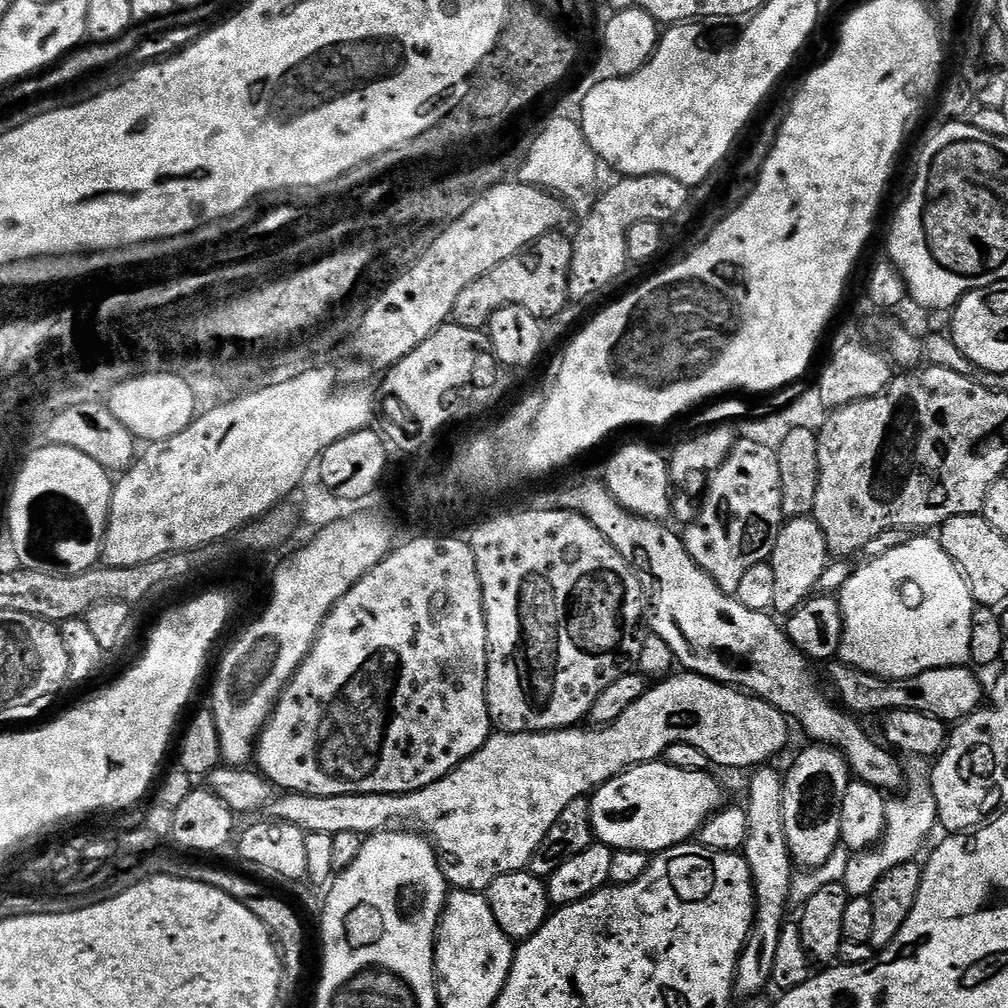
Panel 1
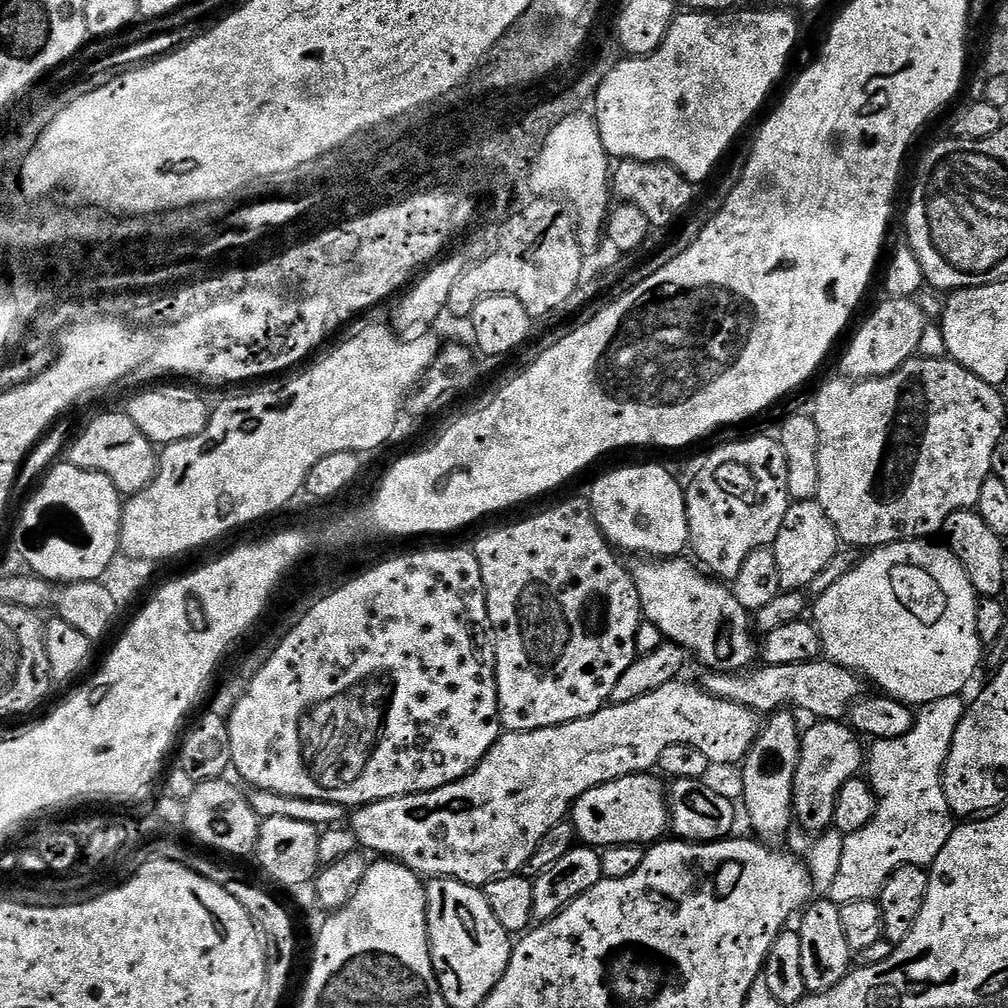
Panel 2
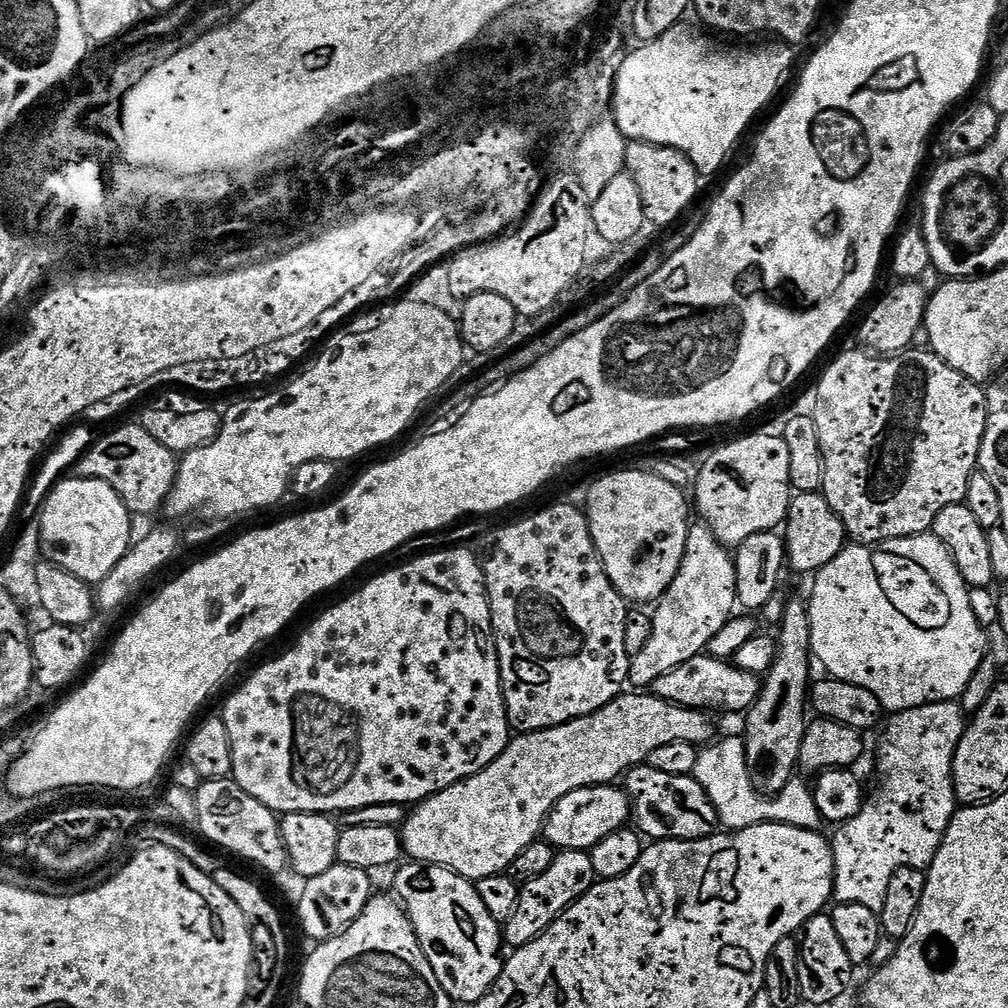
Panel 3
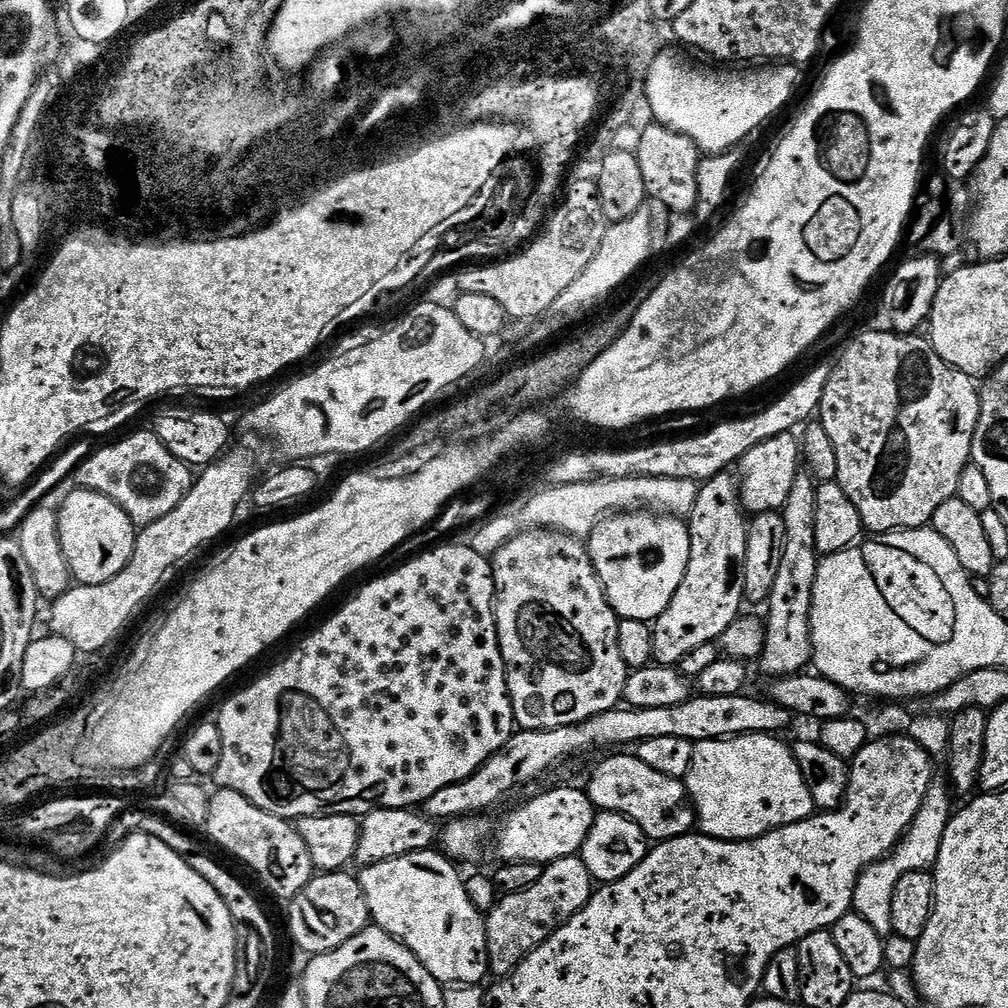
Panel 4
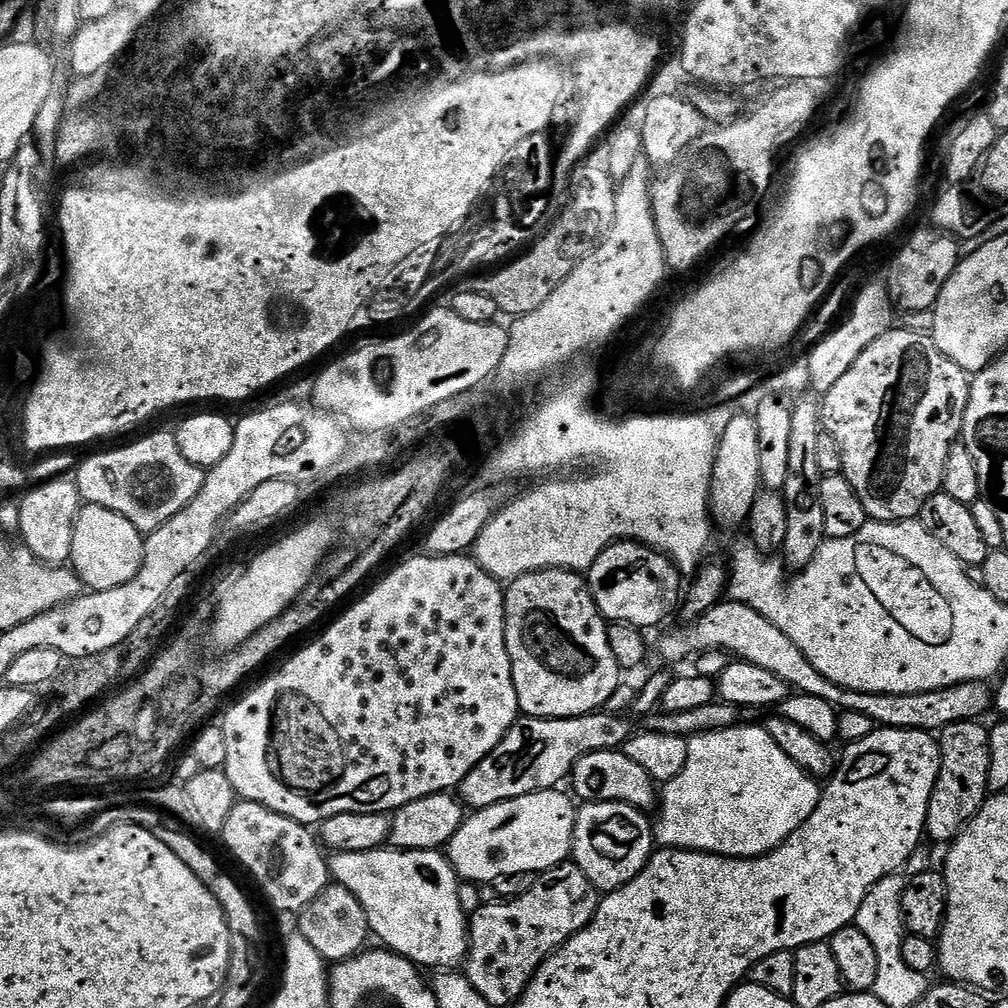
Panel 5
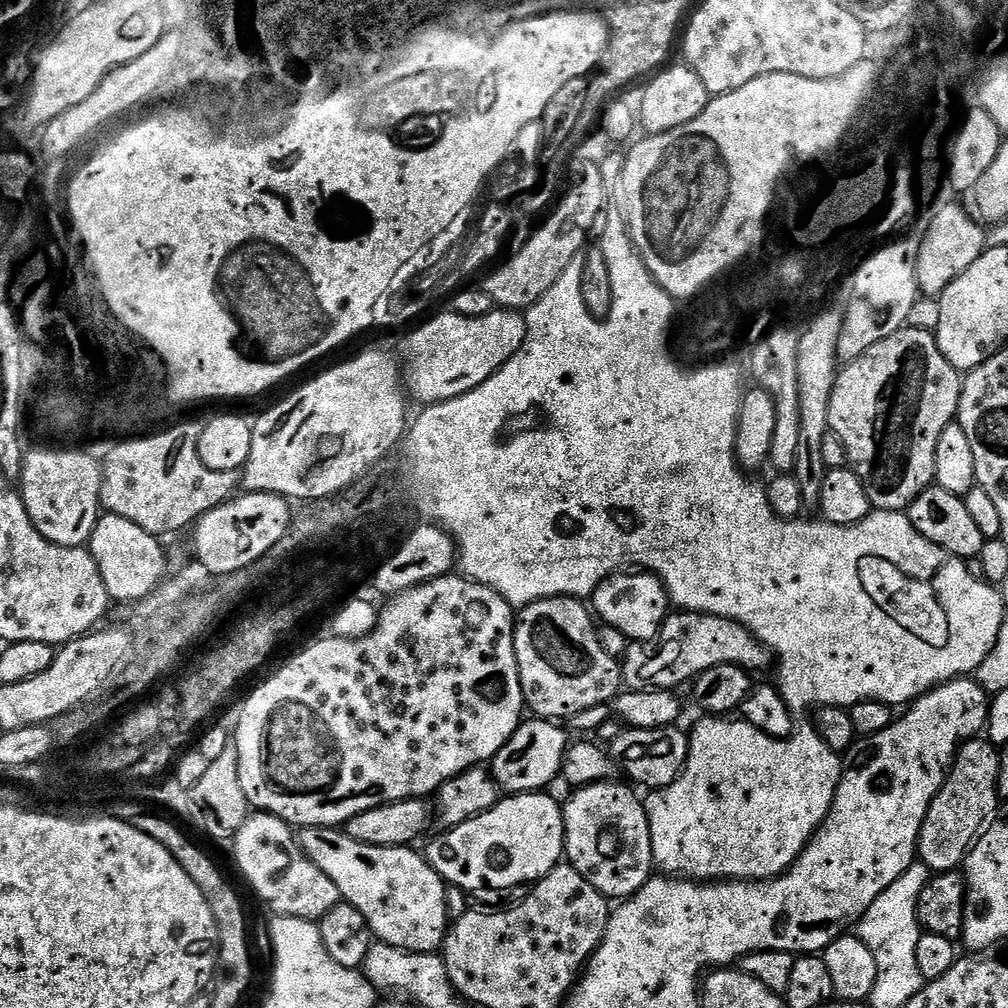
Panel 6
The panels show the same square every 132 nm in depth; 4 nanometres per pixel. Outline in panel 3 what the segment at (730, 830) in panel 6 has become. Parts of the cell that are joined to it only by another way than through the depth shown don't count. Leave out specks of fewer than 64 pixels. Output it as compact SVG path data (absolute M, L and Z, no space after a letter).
M736 735L718 740L699 749L700 757L696 763L694 775L702 790L706 790L710 802L714 802L714 810L718 810L718 818L725 829L749 828L755 824L769 822L789 824L799 828L819 829L821 827L822 821L816 805L816 797L809 785L807 788L800 778L793 778L781 792L775 794L759 792L752 784L748 773L743 739Z

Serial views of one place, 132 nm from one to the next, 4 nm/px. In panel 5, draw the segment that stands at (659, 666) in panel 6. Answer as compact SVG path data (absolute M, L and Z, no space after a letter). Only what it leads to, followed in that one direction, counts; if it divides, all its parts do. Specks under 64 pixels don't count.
M723 600L691 621L689 628L672 632L660 644L660 656L676 664L687 658L691 652L701 654L710 650L721 650L748 664L760 666L786 682L797 693L816 696L826 700L839 711L865 714L873 725L894 729L920 729L937 733L954 722L981 719L994 702L989 685L983 681L955 684L954 687L939 688L936 691L918 694L874 695L873 692L851 691L838 687L811 666L798 646L774 626L764 615L758 614L748 604L736 600Z

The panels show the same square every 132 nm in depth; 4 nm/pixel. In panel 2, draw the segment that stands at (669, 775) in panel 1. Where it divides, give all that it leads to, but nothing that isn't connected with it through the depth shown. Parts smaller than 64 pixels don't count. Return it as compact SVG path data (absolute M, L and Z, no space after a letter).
M652 774L623 776L582 794L572 805L570 823L576 827L577 837L588 846L651 846L665 835L664 831L669 831L670 800L665 785L663 788Z

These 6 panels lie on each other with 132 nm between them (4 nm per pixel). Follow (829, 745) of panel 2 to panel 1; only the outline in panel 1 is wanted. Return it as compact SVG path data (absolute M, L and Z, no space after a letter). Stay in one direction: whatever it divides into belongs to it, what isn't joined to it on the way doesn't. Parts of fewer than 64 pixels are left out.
M813 743L812 748L808 748L805 752L800 752L796 756L796 761L792 764L792 769L786 772L784 776L784 821L786 822L786 842L792 851L792 859L801 869L807 870L809 868L817 868L822 866L822 862L826 862L826 858L830 858L830 854L834 854L836 848L841 847L842 841L840 838L840 831L842 830L842 798L846 798L846 790L850 783L850 769L848 761L845 760L844 755L836 751L835 748L829 748L823 744Z

